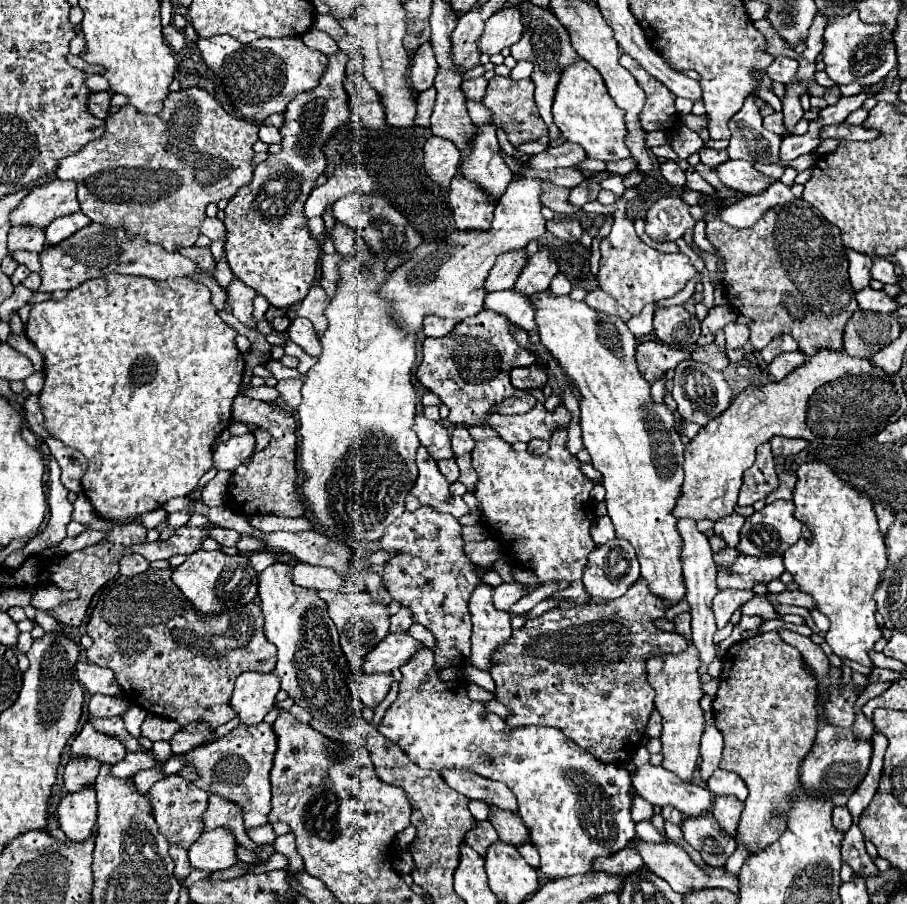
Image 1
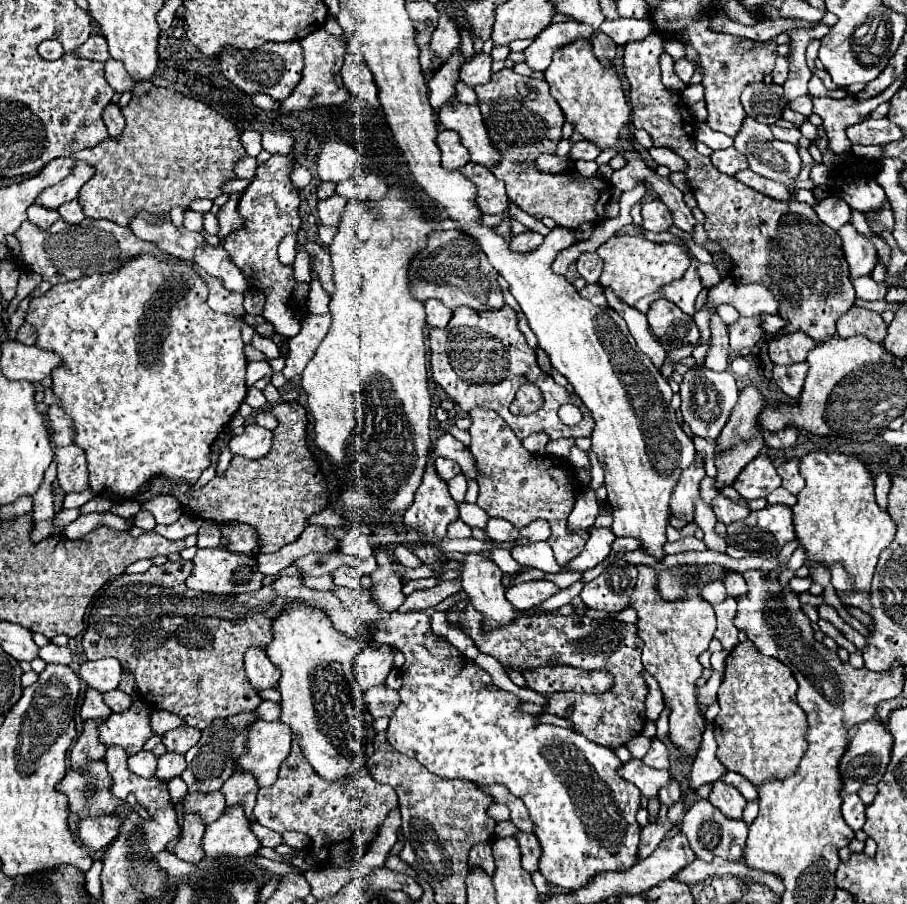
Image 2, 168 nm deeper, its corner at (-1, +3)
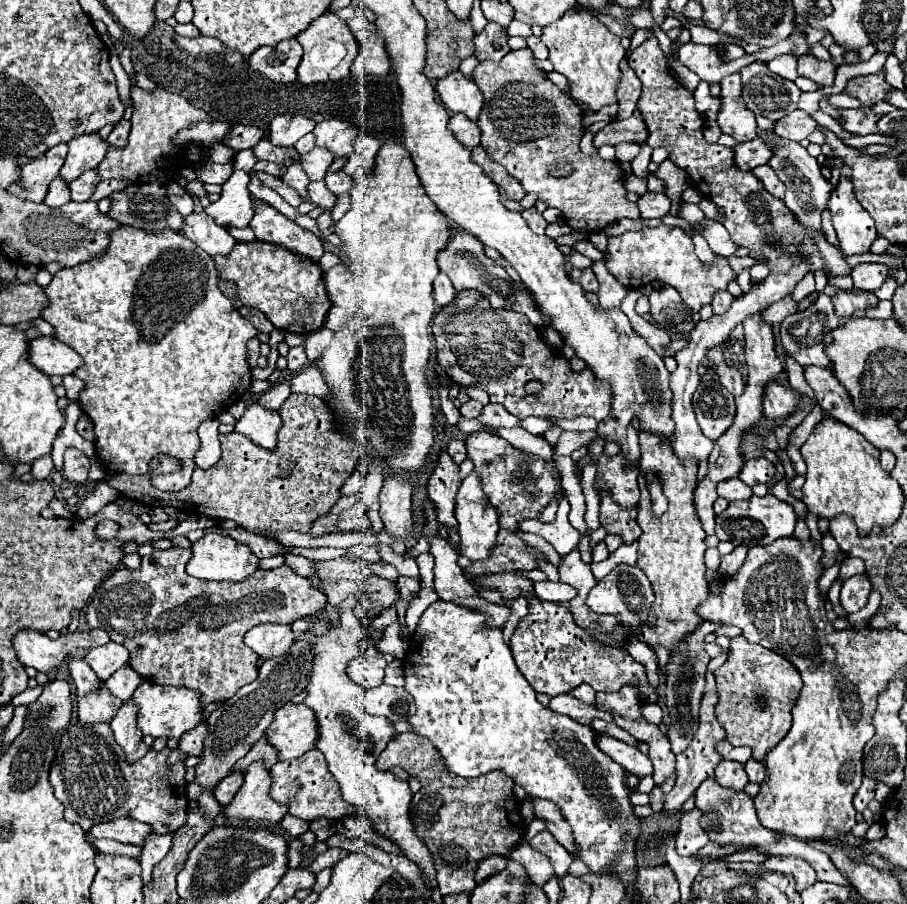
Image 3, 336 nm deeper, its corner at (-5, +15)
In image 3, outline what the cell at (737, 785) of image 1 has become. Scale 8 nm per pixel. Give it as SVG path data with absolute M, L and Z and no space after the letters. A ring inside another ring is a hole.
M749 759L745 763L745 771L747 771L747 777L751 783L761 783L763 777L765 777L765 765L755 761L755 759Z

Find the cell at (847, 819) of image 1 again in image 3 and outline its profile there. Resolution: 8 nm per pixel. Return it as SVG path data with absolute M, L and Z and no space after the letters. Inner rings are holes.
M863 777L863 783L861 783L859 791L857 791L855 797L853 797L853 805L855 805L857 813L863 813L873 797L875 797L875 779Z

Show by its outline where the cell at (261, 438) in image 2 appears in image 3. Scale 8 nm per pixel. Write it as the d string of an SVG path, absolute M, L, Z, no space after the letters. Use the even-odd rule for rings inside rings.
M259 403L245 409L243 417L237 421L235 431L249 437L255 445L273 449L277 445L277 431L281 429L281 417L277 411L269 411Z

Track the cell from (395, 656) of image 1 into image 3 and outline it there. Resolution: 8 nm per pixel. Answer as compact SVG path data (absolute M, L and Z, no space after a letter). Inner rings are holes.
M369 647L351 661L349 675L355 683L363 685L363 689L369 689L383 683L385 667L387 667L385 655L377 647Z

